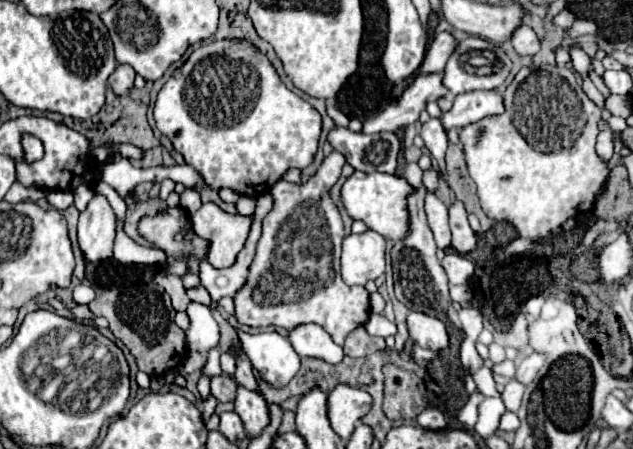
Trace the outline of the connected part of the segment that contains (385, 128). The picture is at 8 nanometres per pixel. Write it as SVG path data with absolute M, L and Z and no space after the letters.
M418 74L412 84L402 92L398 100L392 100L380 114L359 118L362 121L362 134L378 134L378 132L396 132L418 120L420 110L426 108L428 102L446 96L448 90L442 86L442 74Z

